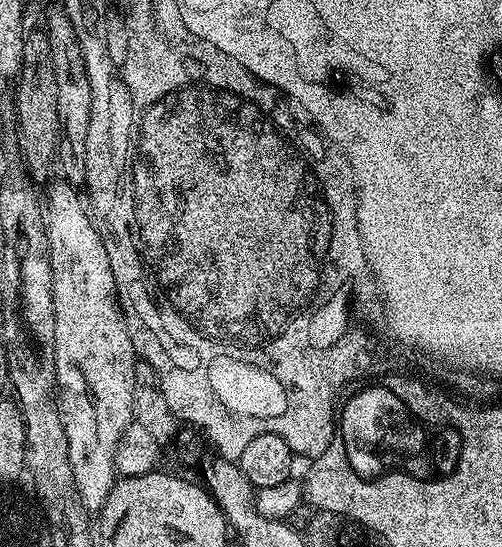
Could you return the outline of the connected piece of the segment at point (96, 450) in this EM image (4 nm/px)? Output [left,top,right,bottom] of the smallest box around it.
[45,181,137,513]

